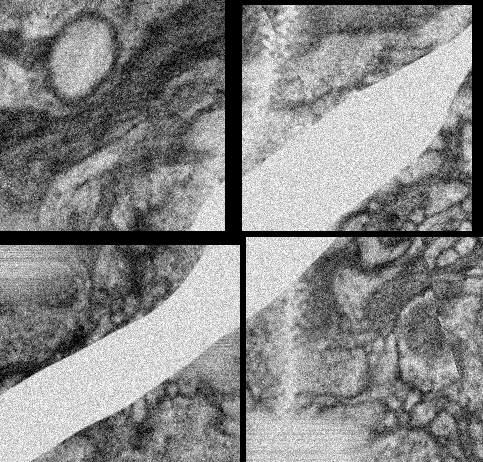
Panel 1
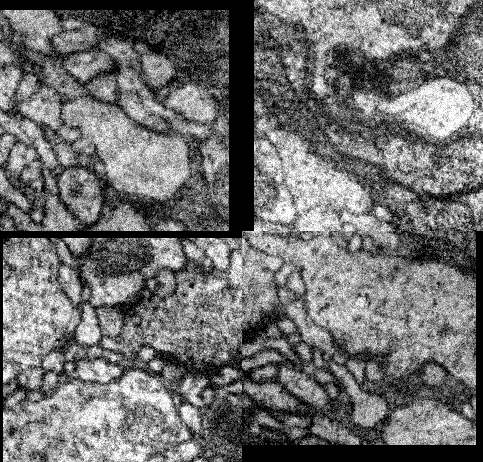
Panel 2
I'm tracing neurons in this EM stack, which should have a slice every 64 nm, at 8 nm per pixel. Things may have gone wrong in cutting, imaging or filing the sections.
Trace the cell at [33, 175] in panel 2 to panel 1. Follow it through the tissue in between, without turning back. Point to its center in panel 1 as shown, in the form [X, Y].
[448, 257]

